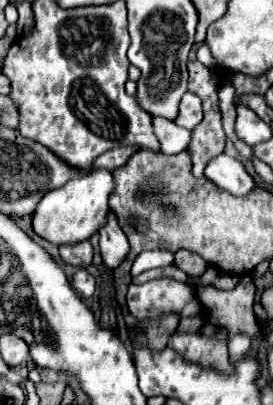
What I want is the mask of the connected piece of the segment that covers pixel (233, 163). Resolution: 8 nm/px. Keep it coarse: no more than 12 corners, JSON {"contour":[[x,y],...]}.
{"contour":[[228,155],[214,157],[204,175],[232,195],[246,195],[256,181]]}

